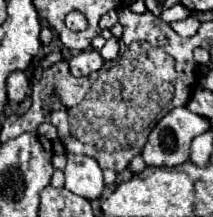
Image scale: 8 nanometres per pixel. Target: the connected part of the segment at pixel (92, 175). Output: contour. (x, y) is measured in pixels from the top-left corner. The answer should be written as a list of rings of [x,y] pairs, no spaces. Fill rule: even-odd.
[[[68,153],[66,157],[68,157],[68,165],[64,169],[66,175],[64,187],[90,201],[100,199],[104,193],[104,179],[96,159],[86,155],[72,155],[72,153]]]

